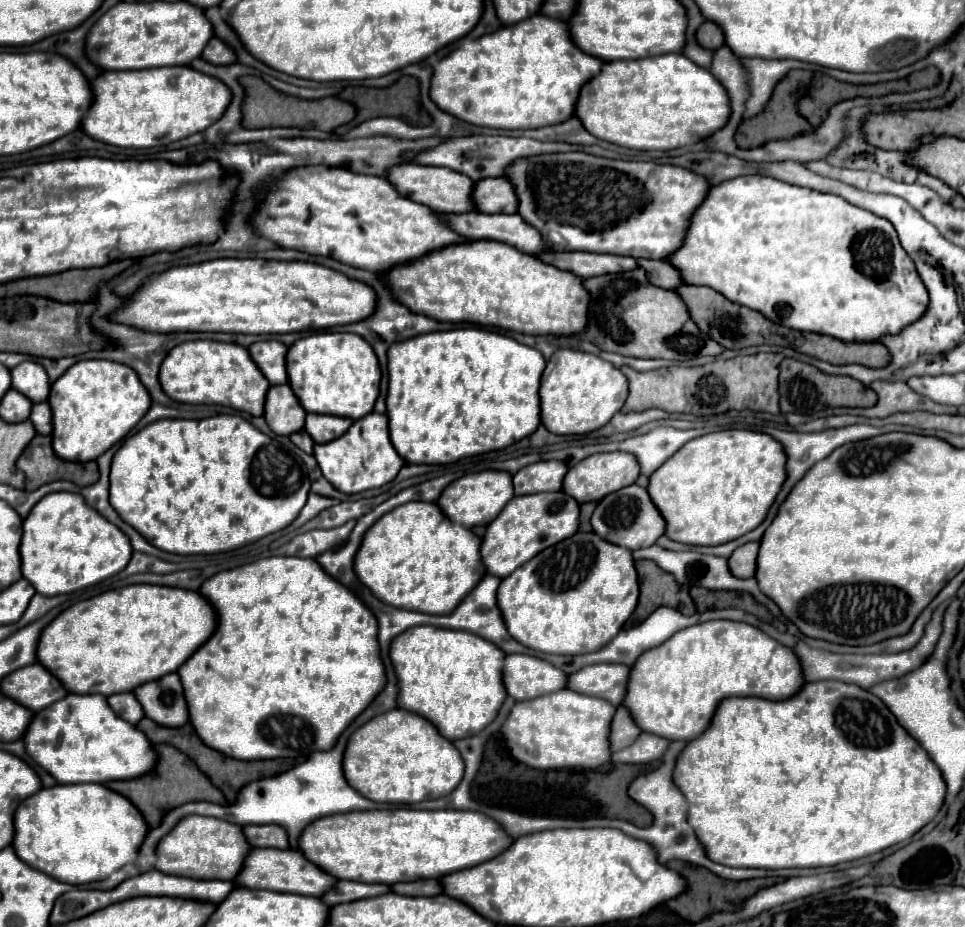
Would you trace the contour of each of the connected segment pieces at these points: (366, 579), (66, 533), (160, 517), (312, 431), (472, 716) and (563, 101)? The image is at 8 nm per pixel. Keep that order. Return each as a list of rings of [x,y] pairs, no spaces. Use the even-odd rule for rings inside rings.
[[[408,502],[376,520],[354,558],[358,580],[384,604],[424,614],[450,614],[486,574],[480,562],[480,538],[454,526],[434,502]]]
[[[74,492],[46,494],[24,520],[20,544],[22,576],[44,596],[68,594],[94,586],[126,568],[132,556],[128,536],[88,508]]]
[[[222,414],[222,416],[204,418],[204,420],[156,420],[148,424],[146,428],[142,428],[140,432],[136,432],[134,436],[130,436],[122,444],[122,448],[116,452],[112,460],[112,470],[110,470],[110,502],[126,524],[138,530],[148,542],[152,542],[152,546],[160,550],[166,550],[172,554],[218,554],[218,552],[228,552],[228,550],[236,550],[240,546],[252,544],[292,524],[292,520],[304,508],[308,492],[310,492],[310,478],[306,474],[306,480],[304,480],[304,474],[306,474],[304,462],[296,454],[286,452],[278,440],[262,434],[260,430],[256,430],[250,422],[246,422],[240,416]]]
[[[308,414],[304,428],[316,444],[324,444],[324,442],[332,442],[332,440],[340,438],[340,434],[344,434],[350,424],[352,424],[352,420],[342,418],[342,416]]]
[[[414,626],[390,642],[390,660],[398,678],[398,708],[420,714],[448,738],[458,740],[488,726],[506,698],[502,686],[504,652],[484,638],[436,626]]]
[[[534,14],[524,22],[484,34],[482,38],[464,44],[444,56],[434,66],[430,98],[440,110],[476,126],[506,130],[542,128],[550,124],[560,124],[574,114],[574,104],[582,84],[588,82],[602,64],[604,62],[600,58],[584,54],[574,46],[566,22]]]

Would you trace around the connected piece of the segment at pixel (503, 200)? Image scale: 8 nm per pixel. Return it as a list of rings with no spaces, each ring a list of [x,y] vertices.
[[[484,178],[476,182],[474,204],[484,214],[516,214],[516,192],[508,178]]]

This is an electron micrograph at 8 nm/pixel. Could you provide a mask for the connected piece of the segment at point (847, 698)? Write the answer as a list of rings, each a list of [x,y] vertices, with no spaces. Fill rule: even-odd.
[[[836,680],[806,682],[798,694],[778,702],[766,698],[724,698],[720,702],[720,708],[716,708],[712,726],[706,730],[706,734],[690,740],[676,758],[674,782],[688,798],[688,822],[692,822],[696,836],[700,838],[700,842],[704,842],[708,858],[712,858],[712,862],[720,862],[732,868],[814,868],[834,866],[840,862],[870,856],[918,832],[938,814],[946,796],[946,782],[938,766],[932,764],[920,744],[898,724],[898,720],[884,706],[884,702],[864,688]]]

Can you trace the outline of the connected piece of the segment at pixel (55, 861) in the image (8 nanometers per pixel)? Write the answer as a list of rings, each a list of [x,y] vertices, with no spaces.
[[[56,784],[24,798],[14,812],[12,846],[28,866],[68,884],[104,880],[136,860],[148,826],[132,802],[102,784]]]

